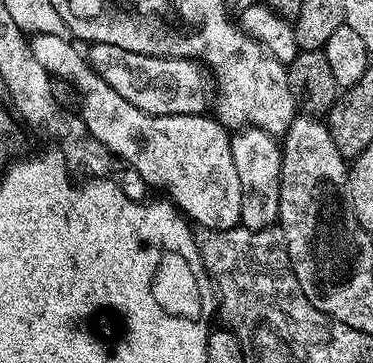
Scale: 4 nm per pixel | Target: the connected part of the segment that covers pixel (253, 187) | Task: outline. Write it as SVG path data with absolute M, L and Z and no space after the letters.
M246 127L231 136L231 153L243 187L241 224L245 228L269 228L279 218L281 194L281 162L283 149L280 141L261 128Z

